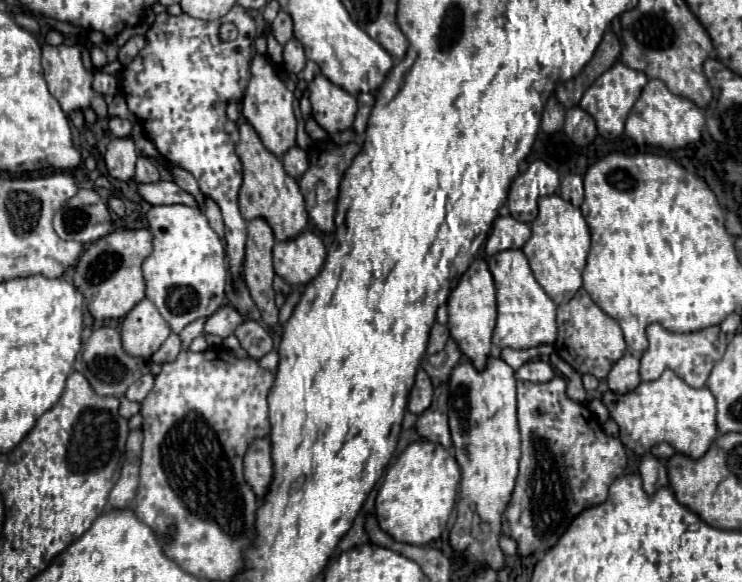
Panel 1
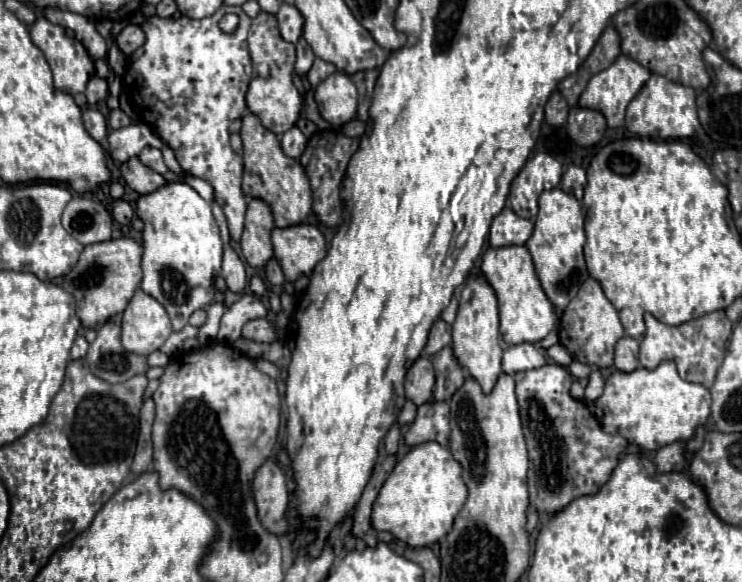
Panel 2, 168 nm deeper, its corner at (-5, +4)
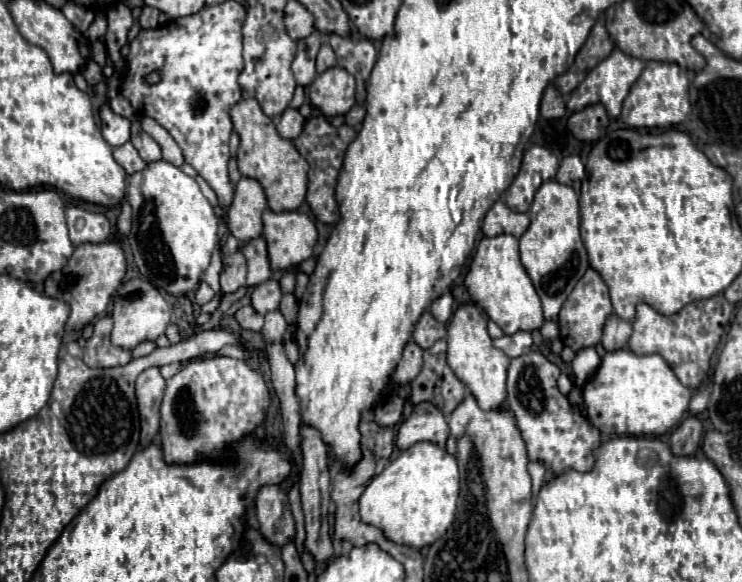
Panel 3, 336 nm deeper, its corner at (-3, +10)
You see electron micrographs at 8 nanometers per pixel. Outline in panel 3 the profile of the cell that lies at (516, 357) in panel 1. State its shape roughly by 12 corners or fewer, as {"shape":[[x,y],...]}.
{"shape":[[545,181],[519,237],[545,319],[589,267],[579,195]]}

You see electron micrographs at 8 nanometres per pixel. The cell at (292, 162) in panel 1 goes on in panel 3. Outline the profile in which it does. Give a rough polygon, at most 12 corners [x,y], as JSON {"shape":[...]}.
{"shape":[[287,107],[277,121],[285,139],[295,139],[303,131],[305,117]]}

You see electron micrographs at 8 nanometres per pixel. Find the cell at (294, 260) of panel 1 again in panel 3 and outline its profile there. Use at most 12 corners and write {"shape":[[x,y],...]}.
{"shape":[[299,211],[263,213],[273,273],[313,255],[315,223]]}

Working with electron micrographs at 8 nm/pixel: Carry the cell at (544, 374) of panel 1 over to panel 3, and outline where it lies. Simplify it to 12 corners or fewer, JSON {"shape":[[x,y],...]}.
{"shape":[[519,331],[493,339],[507,357],[519,357],[531,349],[531,333]]}

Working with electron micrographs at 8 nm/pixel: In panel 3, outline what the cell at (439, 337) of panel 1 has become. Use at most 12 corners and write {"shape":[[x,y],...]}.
{"shape":[[429,311],[415,323],[413,341],[421,349],[443,339],[445,325]]}

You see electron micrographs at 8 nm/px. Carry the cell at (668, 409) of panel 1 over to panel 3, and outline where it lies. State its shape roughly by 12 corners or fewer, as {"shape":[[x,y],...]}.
{"shape":[[605,353],[583,385],[603,435],[663,435],[693,397],[661,355]]}

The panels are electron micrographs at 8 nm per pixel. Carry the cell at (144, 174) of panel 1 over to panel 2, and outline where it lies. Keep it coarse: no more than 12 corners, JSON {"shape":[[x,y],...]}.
{"shape":[[145,147],[139,161],[149,169],[165,175],[163,163],[159,149]]}

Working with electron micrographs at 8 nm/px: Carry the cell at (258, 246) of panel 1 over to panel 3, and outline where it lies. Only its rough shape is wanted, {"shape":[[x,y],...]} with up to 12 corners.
{"shape":[[241,177],[227,215],[239,241],[259,237],[267,199],[263,187]]}

